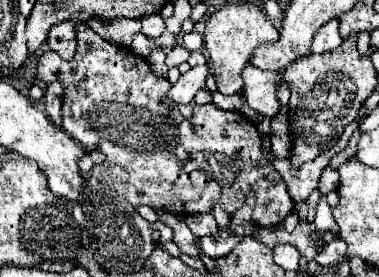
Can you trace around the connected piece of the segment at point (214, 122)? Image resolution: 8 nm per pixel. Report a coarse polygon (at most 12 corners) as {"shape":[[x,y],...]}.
{"shape":[[76,25],[44,51],[92,175],[176,215],[294,211],[240,111],[196,105],[128,47]]}

